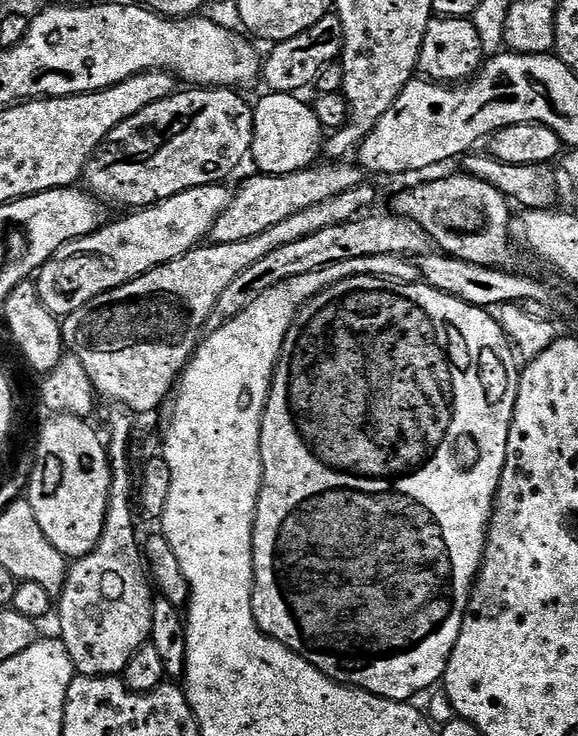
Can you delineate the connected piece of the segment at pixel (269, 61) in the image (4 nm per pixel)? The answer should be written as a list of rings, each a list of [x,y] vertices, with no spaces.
[[[335,14],[326,15],[308,30],[280,43],[273,43],[269,56],[262,60],[262,80],[268,83],[268,92],[303,93],[303,88],[311,89],[319,75],[327,67],[335,65],[344,55],[344,27],[342,18]]]

